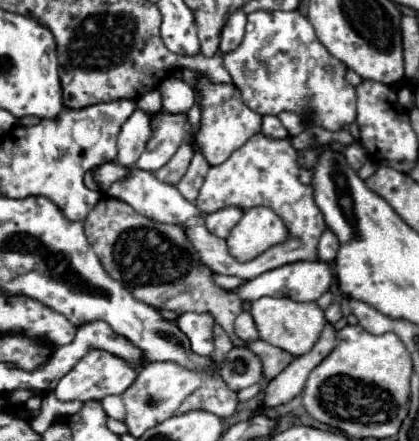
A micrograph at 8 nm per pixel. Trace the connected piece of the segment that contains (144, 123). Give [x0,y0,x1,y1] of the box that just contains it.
[117,108,153,168]

